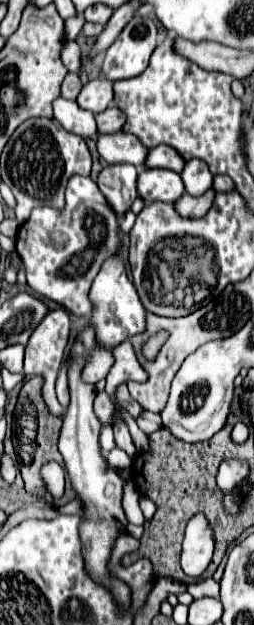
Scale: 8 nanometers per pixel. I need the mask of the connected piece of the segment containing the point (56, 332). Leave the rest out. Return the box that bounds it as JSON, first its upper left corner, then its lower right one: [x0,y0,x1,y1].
[25,309,69,417]

